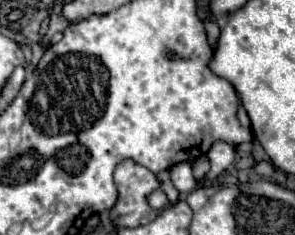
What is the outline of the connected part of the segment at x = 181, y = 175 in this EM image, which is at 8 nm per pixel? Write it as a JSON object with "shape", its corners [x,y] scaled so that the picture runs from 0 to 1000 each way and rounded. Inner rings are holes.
{"shape":[[[637,694],[590,702],[576,719],[576,736],[583,736],[583,762],[603,787],[610,821],[644,821],[664,796],[664,770],[658,770],[658,745],[651,745],[651,711]],[[617,779],[631,779],[631,787],[617,787]]]}

